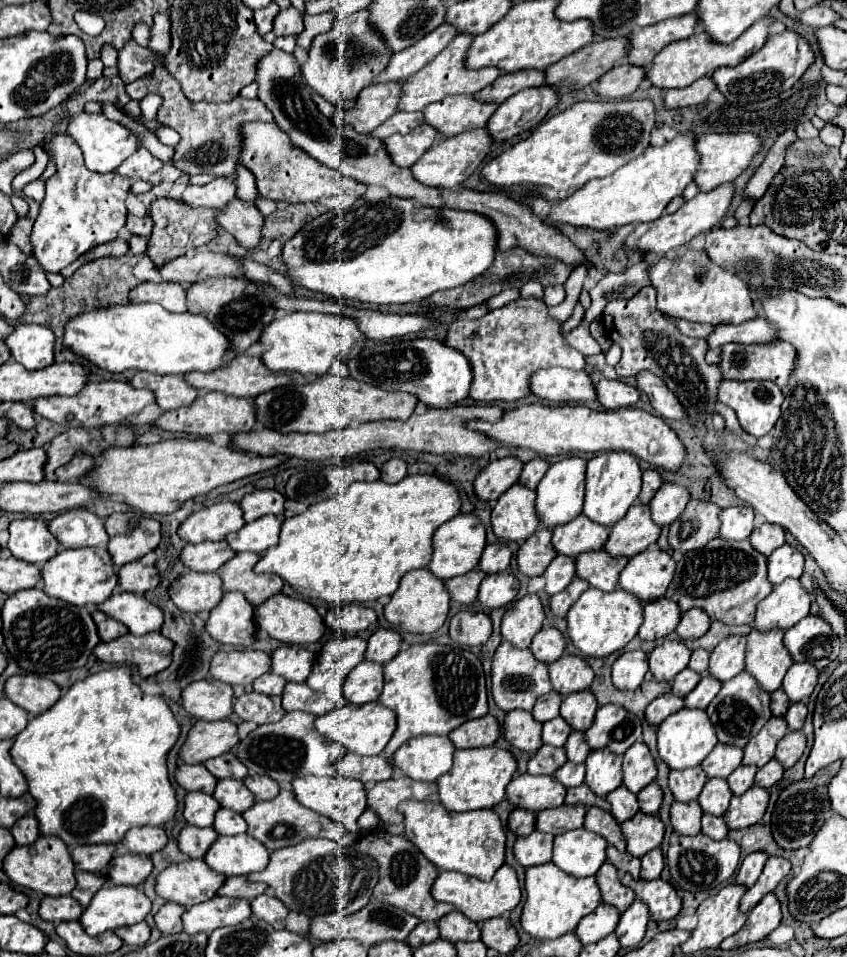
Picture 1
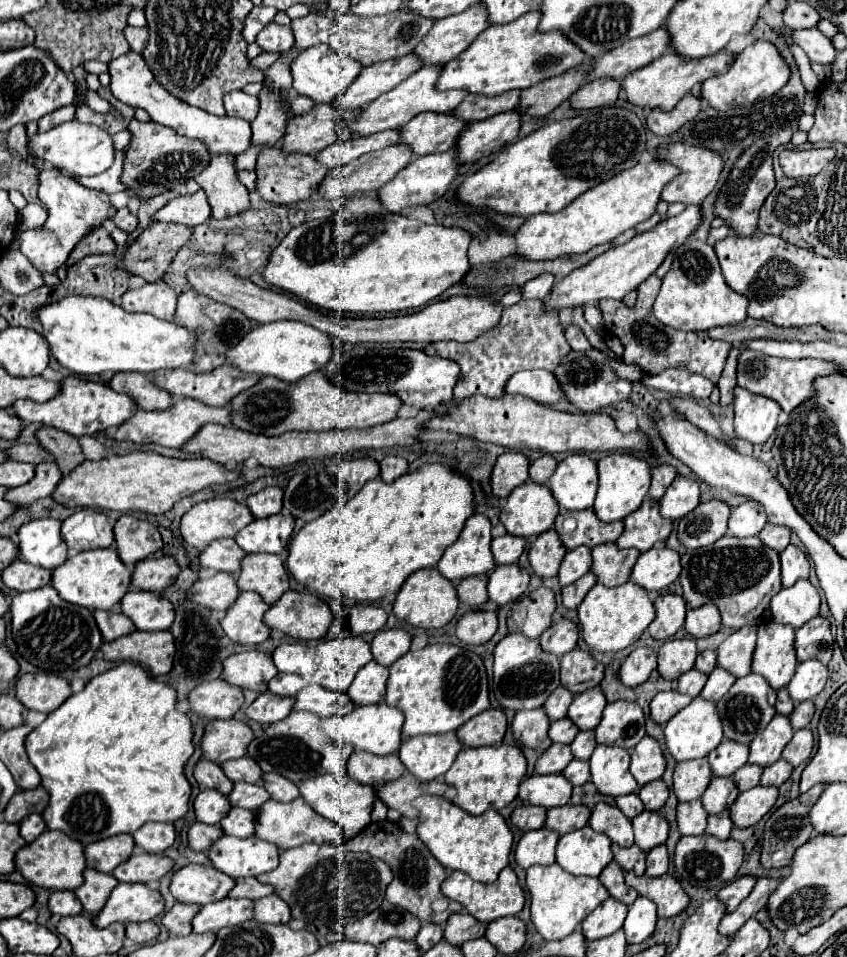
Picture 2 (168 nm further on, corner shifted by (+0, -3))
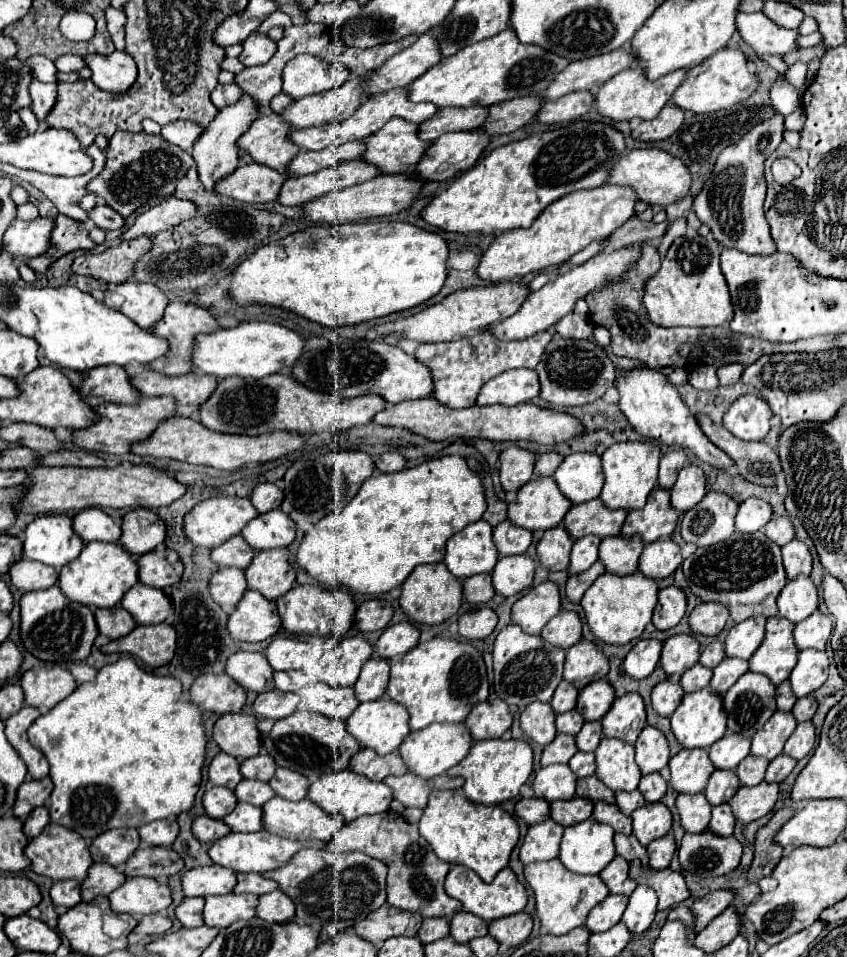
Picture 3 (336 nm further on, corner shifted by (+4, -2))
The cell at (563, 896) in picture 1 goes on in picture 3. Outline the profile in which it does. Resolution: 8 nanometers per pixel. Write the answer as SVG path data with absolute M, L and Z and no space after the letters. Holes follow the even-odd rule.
M559 858L547 862L531 862L525 866L525 880L535 892L537 916L543 924L543 932L567 934L569 930L585 924L587 914L597 906L607 894L607 886L599 876L579 876L569 872Z

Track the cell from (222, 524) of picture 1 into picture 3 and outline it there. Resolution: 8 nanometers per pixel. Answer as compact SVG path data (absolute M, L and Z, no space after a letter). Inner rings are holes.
M215 496L209 500L199 502L187 516L185 516L185 534L195 546L205 548L217 548L223 542L227 542L231 536L241 534L245 524L253 518L257 518L259 512L253 508L249 498L231 498L231 496Z

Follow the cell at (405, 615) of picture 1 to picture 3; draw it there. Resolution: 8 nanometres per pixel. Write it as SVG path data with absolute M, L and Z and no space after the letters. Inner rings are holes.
M443 562L439 564L425 564L425 566L417 566L413 570L413 574L403 582L403 590L401 590L401 598L399 604L403 608L403 612L419 622L419 624L441 624L447 618L451 618L453 614L457 614L457 610L461 608L463 602L463 584L457 576L453 576L447 566Z

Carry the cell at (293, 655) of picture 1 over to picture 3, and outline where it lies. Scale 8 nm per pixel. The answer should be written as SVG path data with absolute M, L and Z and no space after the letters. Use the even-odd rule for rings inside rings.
M275 638L265 650L265 656L273 670L299 670L303 668L305 654L307 644L293 638Z

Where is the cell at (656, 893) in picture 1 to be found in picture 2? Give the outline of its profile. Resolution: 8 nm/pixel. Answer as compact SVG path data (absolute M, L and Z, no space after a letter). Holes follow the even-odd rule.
M631 871L631 873L627 873L625 881L639 895L651 899L657 905L657 917L663 917L663 919L675 917L689 905L689 897L685 895L679 881L675 877L671 877L671 875L661 875L661 877L651 879L647 875L637 877Z

